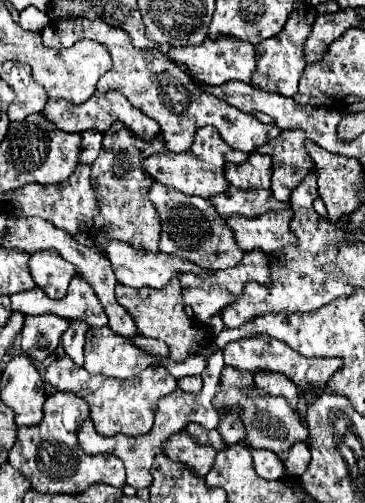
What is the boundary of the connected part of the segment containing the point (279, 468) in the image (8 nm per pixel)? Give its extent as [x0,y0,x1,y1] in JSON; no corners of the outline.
[251,450,285,480]

